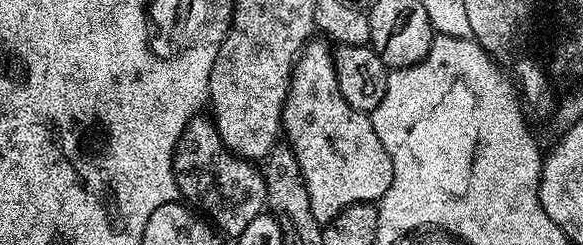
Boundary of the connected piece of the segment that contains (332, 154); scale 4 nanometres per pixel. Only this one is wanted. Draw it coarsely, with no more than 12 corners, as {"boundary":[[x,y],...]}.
{"boundary":[[310,40],[281,127],[311,215],[380,202],[391,155]]}

